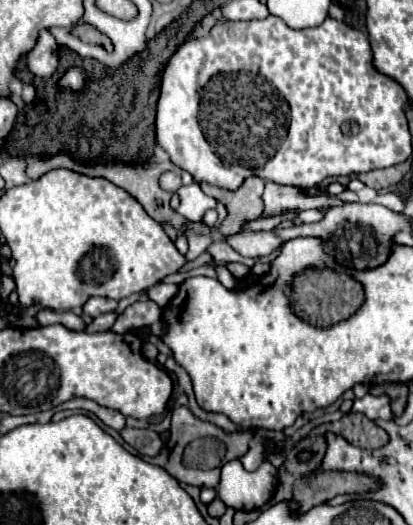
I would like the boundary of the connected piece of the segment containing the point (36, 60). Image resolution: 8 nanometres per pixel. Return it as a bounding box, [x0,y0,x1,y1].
[28,29,58,77]

